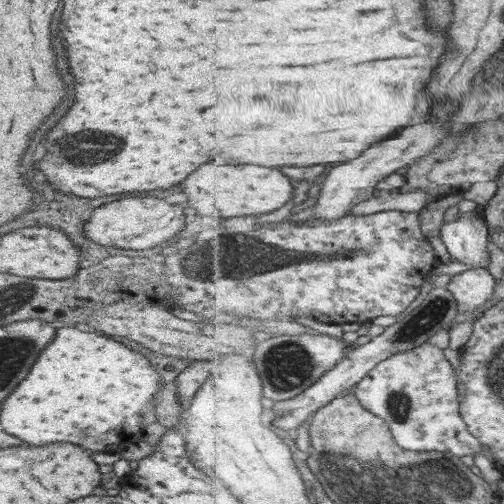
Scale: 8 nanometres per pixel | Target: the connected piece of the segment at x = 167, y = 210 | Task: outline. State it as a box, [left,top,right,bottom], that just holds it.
[82,198,185,250]

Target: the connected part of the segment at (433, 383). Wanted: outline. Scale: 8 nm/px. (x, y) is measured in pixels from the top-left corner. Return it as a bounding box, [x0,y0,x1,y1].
[355,343,482,457]

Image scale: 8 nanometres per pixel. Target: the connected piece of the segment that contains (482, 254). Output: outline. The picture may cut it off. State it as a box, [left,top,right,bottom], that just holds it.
[439,211,492,267]

